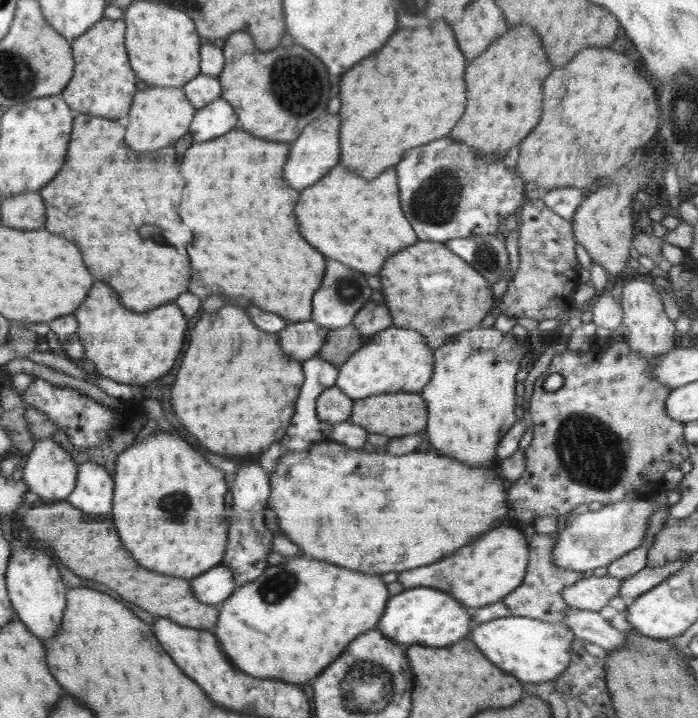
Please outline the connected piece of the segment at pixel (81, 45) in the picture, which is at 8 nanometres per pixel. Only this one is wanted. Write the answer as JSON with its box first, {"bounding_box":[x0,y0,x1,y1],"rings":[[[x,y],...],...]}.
{"bounding_box":[62,19,137,118],"rings":[[[102,19],[91,26],[84,34],[71,42],[72,57],[76,61],[70,82],[62,96],[68,107],[82,114],[94,114],[104,118],[128,116],[132,98],[137,93],[136,72],[132,70],[125,47],[125,22],[123,19]]]}

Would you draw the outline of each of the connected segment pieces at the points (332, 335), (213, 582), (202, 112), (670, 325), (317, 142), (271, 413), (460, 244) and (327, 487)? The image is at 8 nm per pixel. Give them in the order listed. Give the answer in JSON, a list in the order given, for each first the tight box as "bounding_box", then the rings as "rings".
[{"bounding_box":[318,324,362,368],"rings":[[[351,324],[340,329],[330,329],[318,357],[340,368],[362,345],[360,332]]]},{"bounding_box":[191,565,236,605],"rings":[[[214,565],[210,570],[191,580],[192,593],[200,602],[221,605],[236,588],[234,573],[226,565]]]},{"bounding_box":[189,97,240,142],"rings":[[[218,97],[196,111],[189,132],[193,142],[206,141],[223,135],[236,126],[240,126],[236,111],[228,101]]]},{"bounding_box":[618,272,676,357],"rings":[[[637,272],[633,278],[622,289],[621,295],[621,305],[623,312],[623,319],[621,326],[618,328],[622,338],[625,338],[627,344],[636,353],[640,353],[642,357],[658,357],[663,356],[667,352],[676,348],[675,345],[675,322],[670,320],[666,312],[664,311],[664,306],[662,303],[663,294],[660,289],[646,280],[637,277]]]},{"bounding_box":[284,114,340,190],"rings":[[[320,114],[318,120],[310,123],[296,140],[291,143],[290,154],[284,166],[284,178],[296,190],[302,190],[318,182],[340,158],[340,118],[338,114]]]},{"bounding_box":[170,304,304,456],"rings":[[[226,304],[218,312],[204,314],[194,326],[188,350],[178,370],[178,378],[174,382],[174,388],[170,390],[172,408],[182,426],[196,438],[196,442],[200,442],[202,446],[206,444],[210,452],[222,456],[260,454],[271,444],[278,443],[290,426],[298,390],[304,382],[302,364],[302,361],[288,358],[282,352],[276,334],[268,334],[256,328],[248,320],[244,308]]]},{"bounding_box":[445,216,518,284],"rings":[[[518,216],[508,217],[496,234],[472,234],[466,238],[445,242],[448,249],[458,254],[460,258],[464,258],[478,274],[492,284],[496,284],[498,280],[506,280],[506,278],[509,283],[513,278],[509,267],[510,258],[506,248],[506,235],[512,230],[518,230]]]},{"bounding_box":[268,441,508,575],"rings":[[[320,441],[312,445],[310,449],[286,451],[283,455],[280,455],[269,480],[271,489],[268,497],[268,508],[276,514],[278,526],[290,542],[298,544],[307,556],[310,554],[312,558],[332,562],[332,564],[338,564],[338,566],[344,566],[344,568],[369,575],[404,572],[404,570],[412,570],[412,568],[418,568],[418,566],[438,562],[438,560],[446,558],[448,554],[454,554],[458,548],[476,540],[478,534],[484,534],[484,532],[496,528],[502,522],[502,518],[508,514],[504,484],[502,484],[502,480],[496,478],[496,474],[492,470],[476,470],[476,468],[464,466],[462,462],[452,460],[452,458],[436,456],[432,452],[414,452],[414,454],[404,454],[404,456],[370,454],[370,452],[364,452],[364,450],[350,450],[346,445],[336,441]]]}]

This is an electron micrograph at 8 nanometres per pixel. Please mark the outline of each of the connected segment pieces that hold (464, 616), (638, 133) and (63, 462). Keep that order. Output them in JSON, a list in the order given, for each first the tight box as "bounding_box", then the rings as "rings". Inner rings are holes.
[{"bounding_box":[376,586,472,646],"rings":[[[420,586],[420,588],[412,588],[412,590],[406,590],[398,596],[392,596],[388,602],[386,602],[386,612],[382,614],[376,629],[384,633],[384,637],[392,639],[394,642],[400,642],[400,644],[424,644],[424,646],[448,646],[448,644],[454,644],[458,642],[460,638],[464,638],[472,628],[472,612],[470,608],[466,608],[466,605],[462,605],[462,602],[454,600],[450,594],[442,594],[443,591],[433,589],[430,587]]]},{"bounding_box":[515,48,660,195],"rings":[[[586,48],[586,50],[582,50],[582,52],[576,54],[566,66],[554,70],[554,72],[546,78],[546,82],[543,82],[542,88],[544,88],[544,114],[542,114],[542,120],[540,120],[540,124],[532,129],[532,132],[526,135],[526,138],[520,142],[519,157],[515,168],[527,187],[536,188],[542,191],[543,195],[556,187],[564,187],[567,183],[574,187],[579,186],[582,190],[585,190],[588,186],[592,188],[594,185],[597,185],[596,182],[594,182],[596,178],[612,178],[612,176],[616,176],[616,170],[625,168],[625,166],[633,162],[637,158],[634,154],[636,154],[636,152],[639,154],[644,146],[649,143],[654,133],[658,131],[660,114],[658,114],[656,92],[654,92],[654,86],[650,84],[650,80],[646,78],[644,68],[640,68],[638,62],[632,60],[630,56],[618,54],[618,52],[610,50],[610,48]]]},{"bounding_box":[23,438,79,501],"rings":[[[52,438],[36,441],[26,455],[23,479],[44,501],[66,500],[74,490],[79,464]]]}]

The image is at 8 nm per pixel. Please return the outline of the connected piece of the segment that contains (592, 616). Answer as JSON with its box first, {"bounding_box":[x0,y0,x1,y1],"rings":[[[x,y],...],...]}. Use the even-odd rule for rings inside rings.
{"bounding_box":[563,607,625,651],"rings":[[[568,607],[563,623],[572,628],[575,638],[582,638],[609,651],[624,647],[625,634],[612,627],[598,612]]]}

